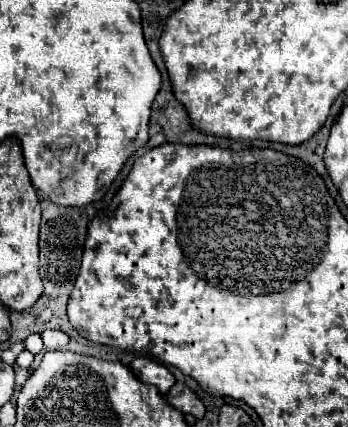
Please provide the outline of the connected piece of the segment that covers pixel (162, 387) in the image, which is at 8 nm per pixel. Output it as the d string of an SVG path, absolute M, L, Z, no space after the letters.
M146 357L134 359L134 361L130 363L130 369L132 369L132 373L134 373L142 383L158 387L158 391L160 391L162 395L166 395L168 389L176 383L174 375L172 375L164 365L156 363L156 361L152 361L152 359L146 359Z

